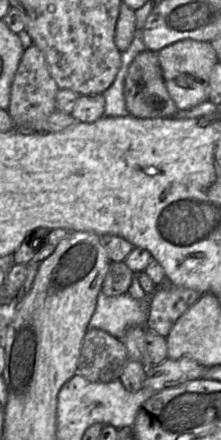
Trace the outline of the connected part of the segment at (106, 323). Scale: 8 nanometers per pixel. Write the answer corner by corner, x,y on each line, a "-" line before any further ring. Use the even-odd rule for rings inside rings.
100,291
88,329
103,330
121,340
128,328
147,326
148,312
148,300
140,302
129,293
106,296

